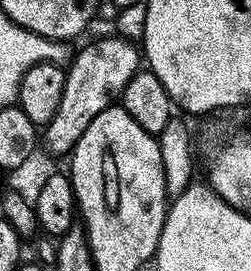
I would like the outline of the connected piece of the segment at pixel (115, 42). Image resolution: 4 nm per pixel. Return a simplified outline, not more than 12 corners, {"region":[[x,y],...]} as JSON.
{"region":[[104,36],[71,57],[42,144],[67,157],[141,69],[139,47]]}

